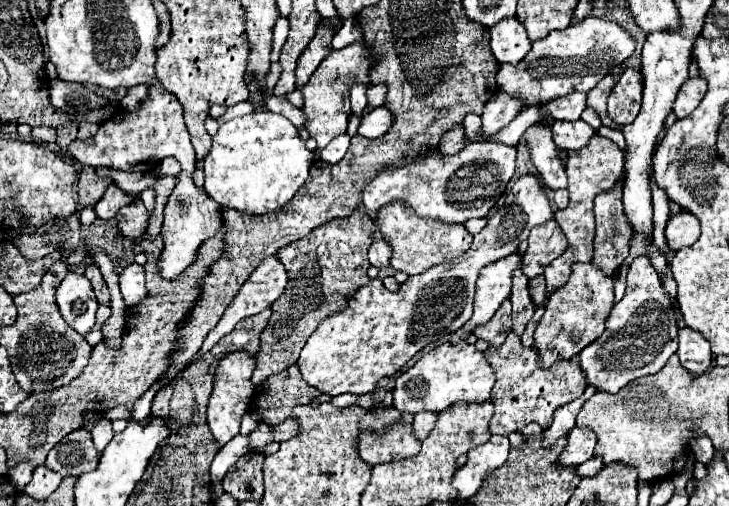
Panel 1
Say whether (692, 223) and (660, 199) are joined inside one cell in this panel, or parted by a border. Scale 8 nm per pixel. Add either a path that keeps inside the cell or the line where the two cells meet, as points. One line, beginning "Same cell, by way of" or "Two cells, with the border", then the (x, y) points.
Two cells, with the border (672, 215), (671, 219), (669, 220), (668, 226), (665, 230), (665, 236), (667, 237), (667, 242), (669, 248), (672, 250), (672, 254)

